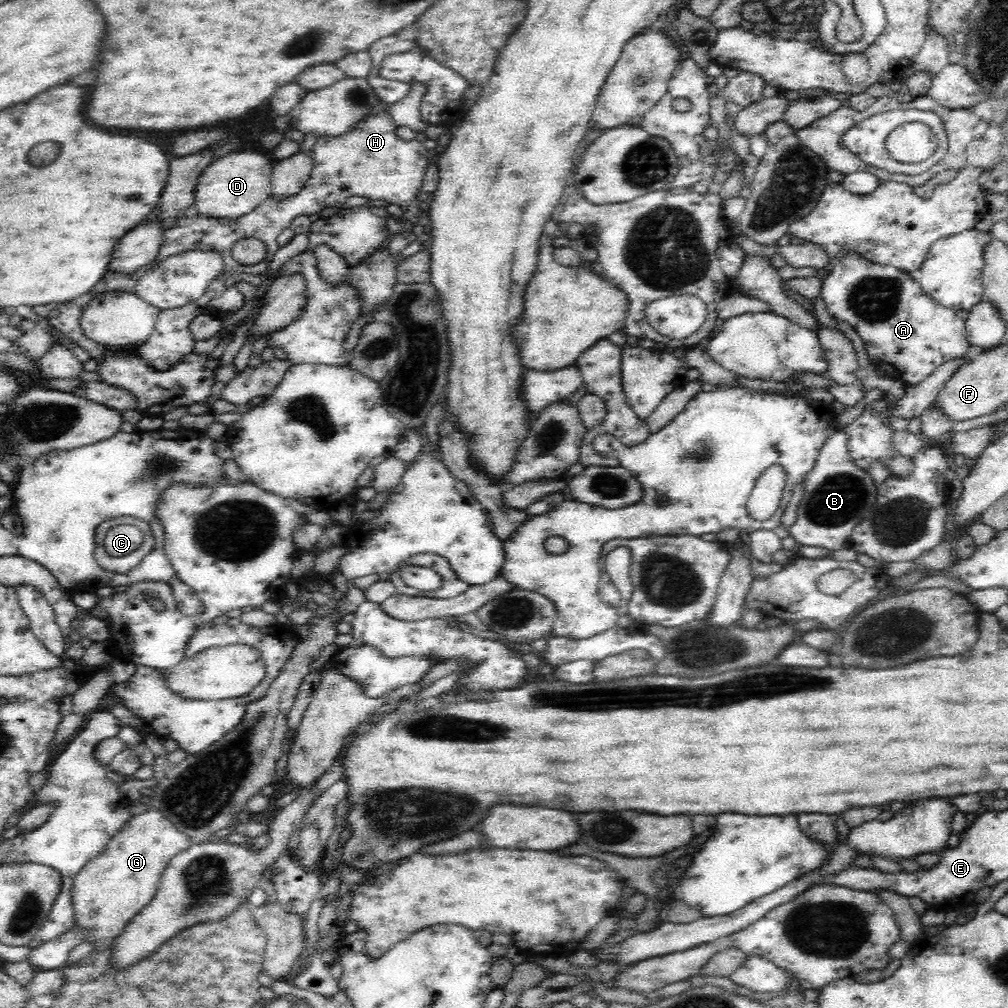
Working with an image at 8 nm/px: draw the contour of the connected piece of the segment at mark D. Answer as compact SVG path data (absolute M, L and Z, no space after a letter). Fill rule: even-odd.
M243 149L242 152L232 152L217 158L202 171L193 188L192 205L200 214L214 218L238 218L269 198L275 165L269 153Z

